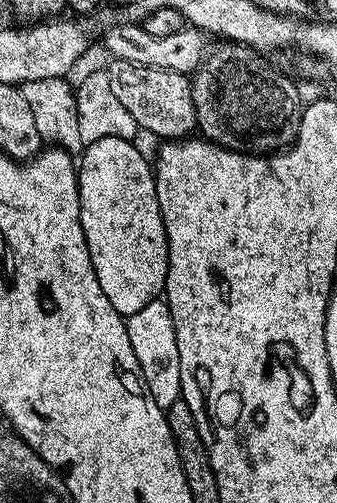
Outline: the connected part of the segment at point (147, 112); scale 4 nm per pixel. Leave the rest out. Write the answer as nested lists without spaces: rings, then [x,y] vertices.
[[[112,59],[106,67],[110,91],[119,104],[134,117],[141,132],[149,131],[160,141],[179,141],[197,130],[196,110],[192,96],[192,80],[177,71],[154,69]]]

